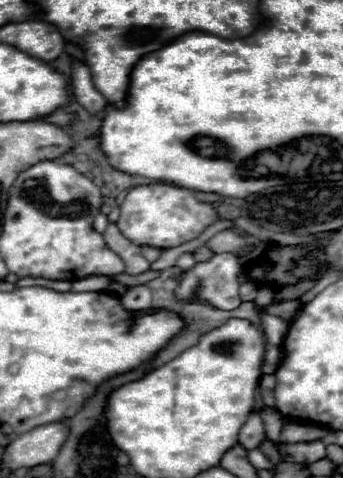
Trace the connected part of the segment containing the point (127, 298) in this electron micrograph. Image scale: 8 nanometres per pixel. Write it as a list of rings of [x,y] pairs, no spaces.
[[[146,286],[128,288],[126,294],[120,298],[120,304],[130,312],[146,312],[152,306],[152,292]]]

